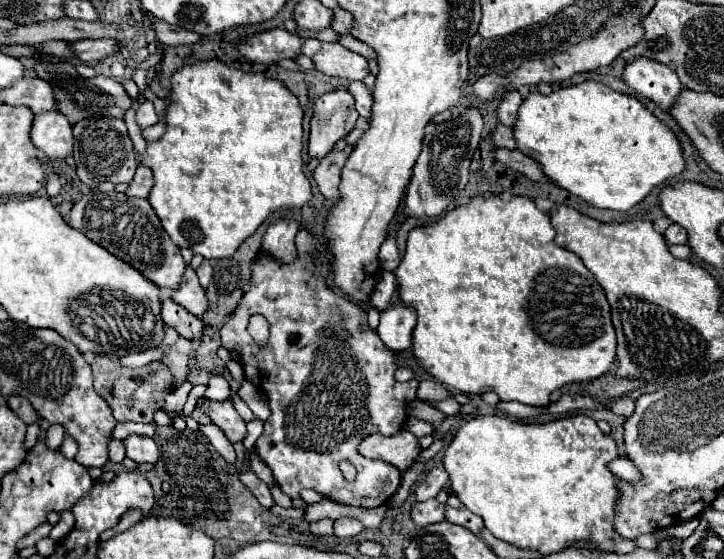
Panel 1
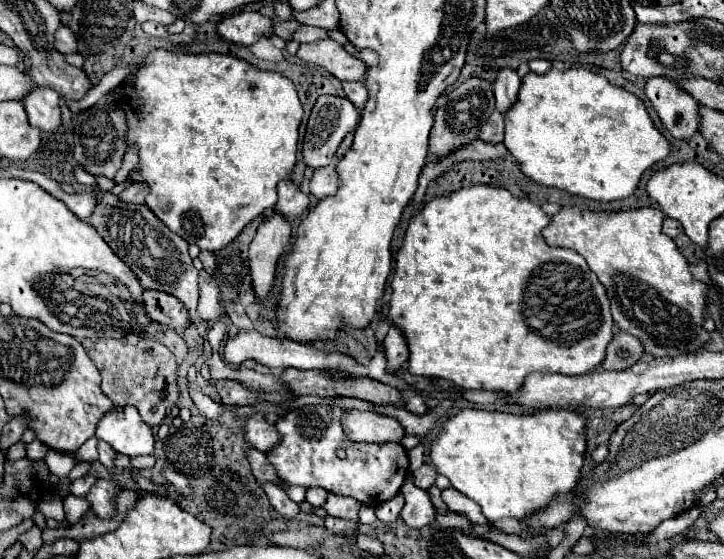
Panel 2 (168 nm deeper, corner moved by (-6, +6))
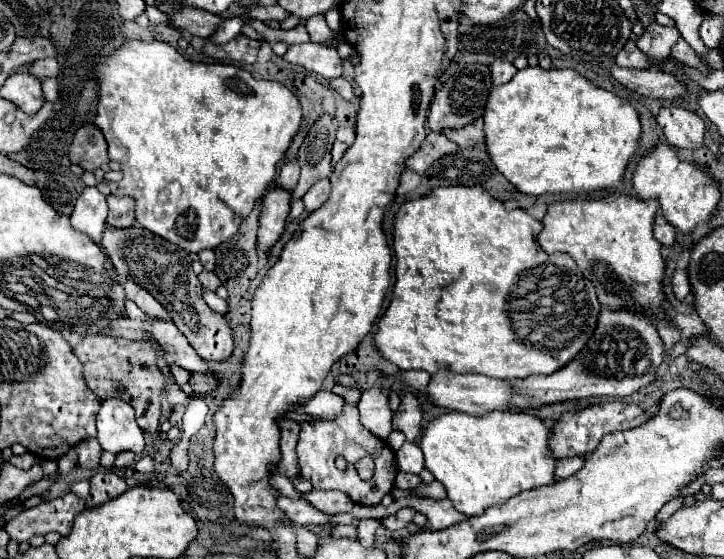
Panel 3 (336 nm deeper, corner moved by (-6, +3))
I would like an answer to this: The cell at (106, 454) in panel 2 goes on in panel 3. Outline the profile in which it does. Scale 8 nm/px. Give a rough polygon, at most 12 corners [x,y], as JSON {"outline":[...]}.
{"outline":[[96,438],[76,446],[82,468],[98,468],[102,448]]}

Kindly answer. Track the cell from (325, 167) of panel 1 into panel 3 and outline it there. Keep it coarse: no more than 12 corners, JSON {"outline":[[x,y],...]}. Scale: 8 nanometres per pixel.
{"outline":[[328,178],[316,182],[304,194],[308,212],[320,208],[330,196]]}

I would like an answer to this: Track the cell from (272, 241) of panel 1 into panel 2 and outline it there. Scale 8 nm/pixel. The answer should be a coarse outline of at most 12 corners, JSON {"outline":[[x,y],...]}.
{"outline":[[292,179],[278,185],[276,211],[294,219],[308,209],[308,195]]}

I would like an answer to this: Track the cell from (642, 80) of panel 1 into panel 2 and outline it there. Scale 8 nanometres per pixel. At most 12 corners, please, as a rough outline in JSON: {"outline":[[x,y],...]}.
{"outline":[[672,79],[646,95],[674,139],[698,131],[698,103]]}

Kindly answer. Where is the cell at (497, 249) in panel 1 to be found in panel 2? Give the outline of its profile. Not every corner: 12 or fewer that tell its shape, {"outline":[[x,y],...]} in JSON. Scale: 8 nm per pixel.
{"outline":[[492,185],[424,203],[388,321],[408,371],[594,371],[610,301]]}

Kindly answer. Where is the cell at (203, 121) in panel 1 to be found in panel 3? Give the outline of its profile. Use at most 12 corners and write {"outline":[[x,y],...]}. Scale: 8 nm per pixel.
{"outline":[[166,42],[98,64],[112,194],[200,252],[274,188],[298,98]]}

